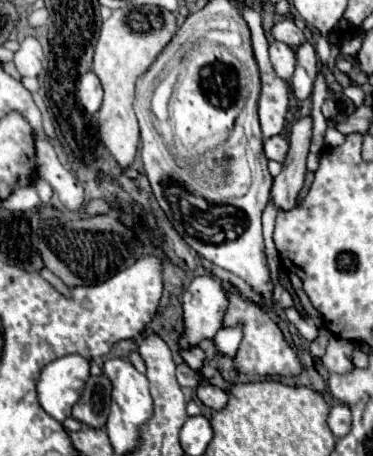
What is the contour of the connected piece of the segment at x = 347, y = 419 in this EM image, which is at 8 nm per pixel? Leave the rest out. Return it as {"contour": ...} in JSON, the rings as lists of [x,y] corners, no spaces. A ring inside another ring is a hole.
{"contour":[[[336,404],[332,410],[330,410],[330,416],[328,416],[328,426],[332,430],[332,434],[336,438],[342,438],[350,432],[352,428],[352,414],[350,414],[350,408],[346,404]]]}

